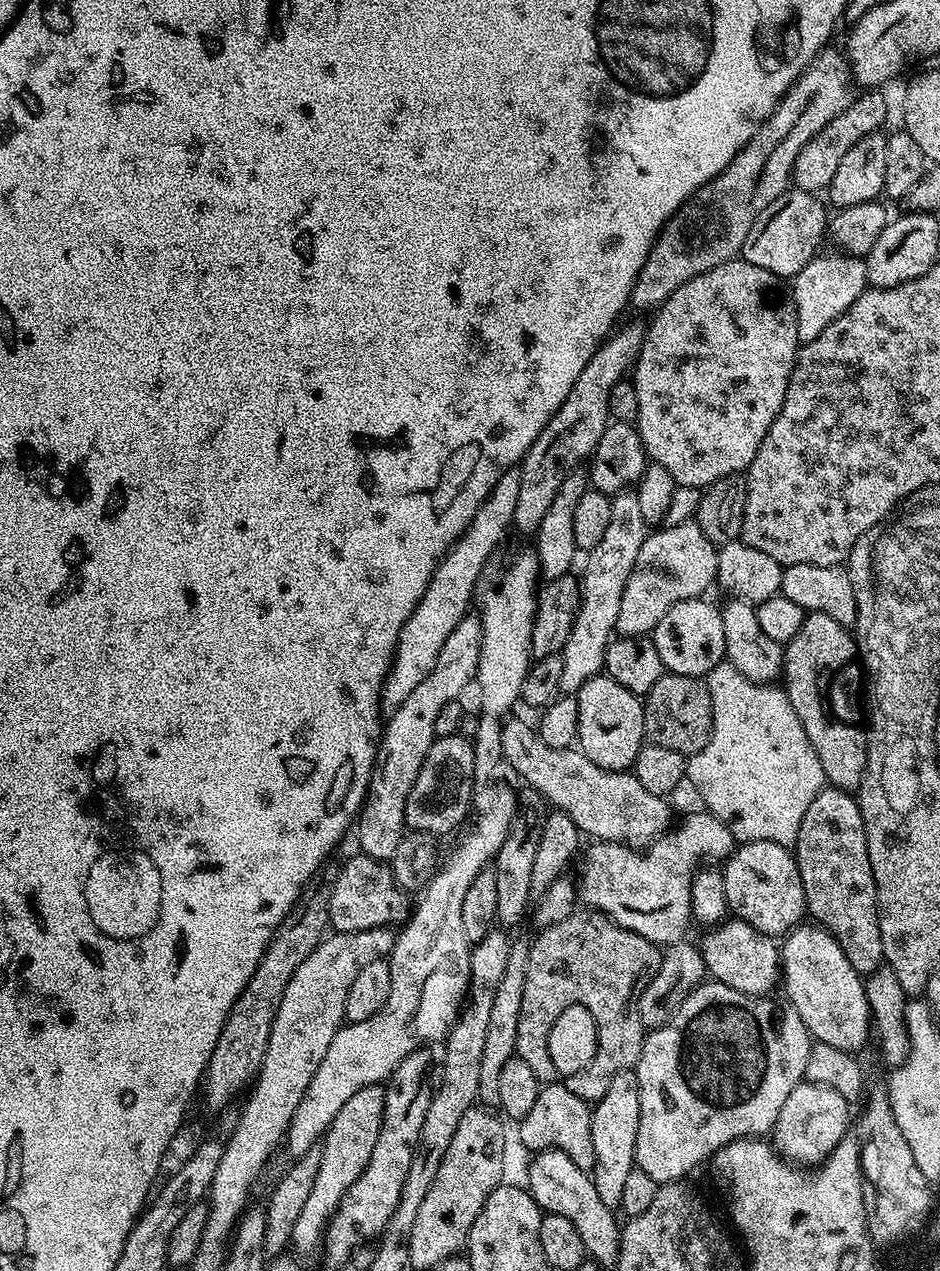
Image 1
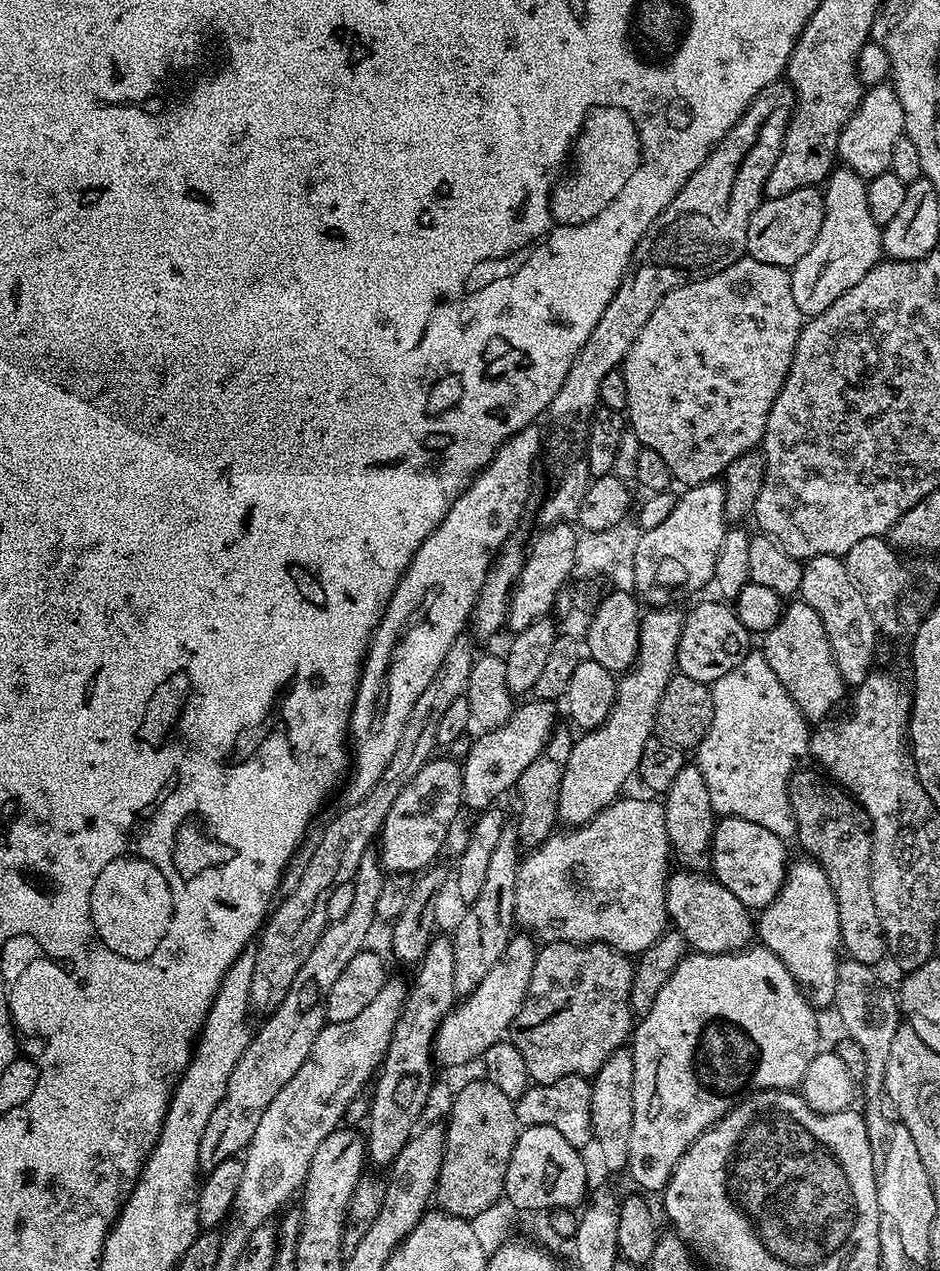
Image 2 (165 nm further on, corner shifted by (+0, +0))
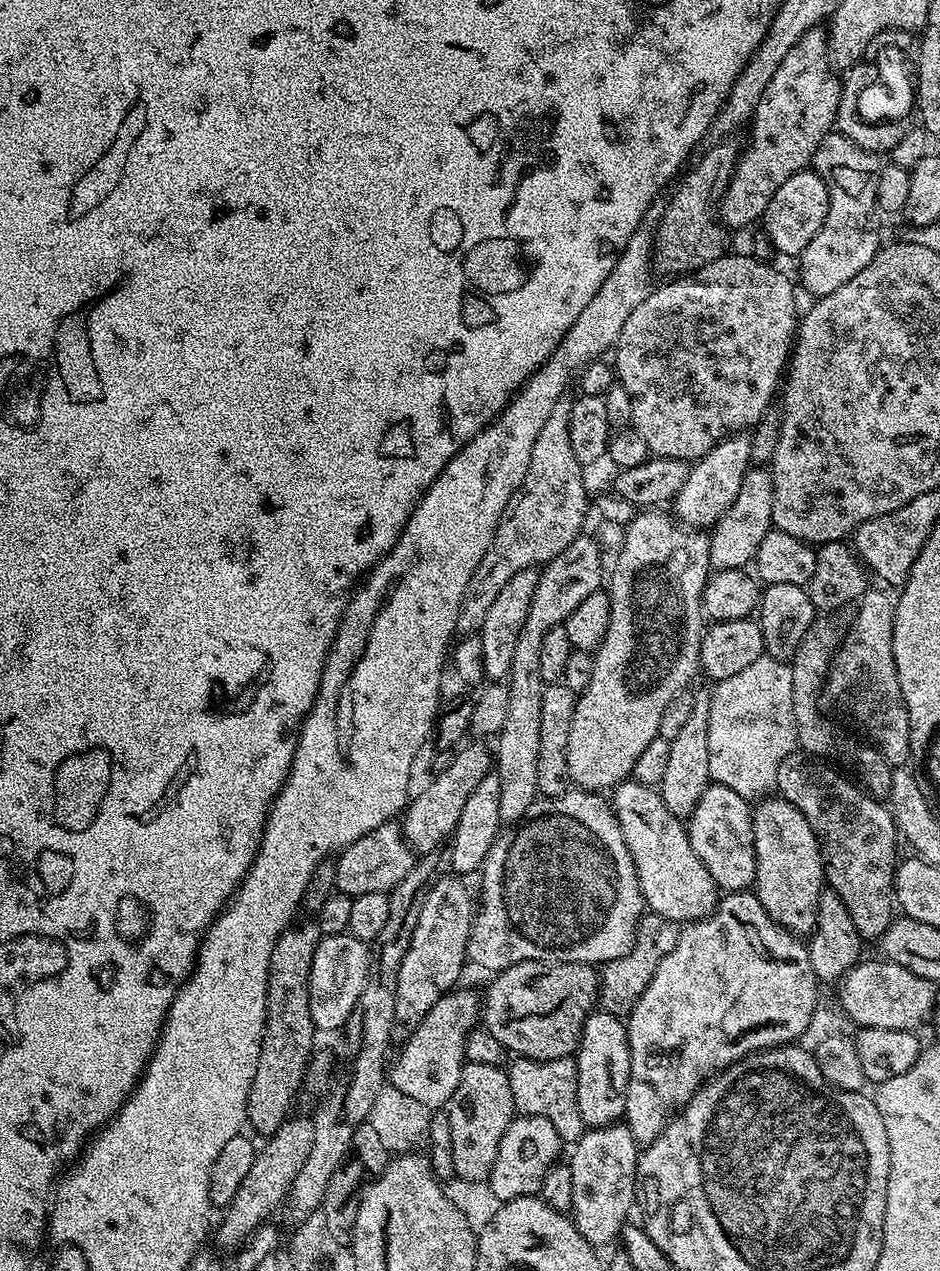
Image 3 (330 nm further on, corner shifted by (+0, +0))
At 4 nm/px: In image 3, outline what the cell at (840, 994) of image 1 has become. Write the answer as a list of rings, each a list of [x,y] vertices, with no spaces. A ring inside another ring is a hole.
[[[761,799],[752,812],[756,851],[754,891],[775,924],[797,937],[808,938],[816,928],[818,902],[826,890],[824,859],[820,856],[820,844],[814,830],[810,830],[810,822],[806,822],[790,802],[772,799]]]

